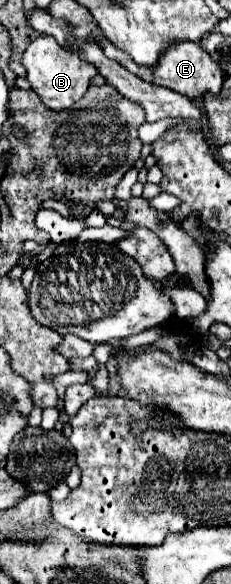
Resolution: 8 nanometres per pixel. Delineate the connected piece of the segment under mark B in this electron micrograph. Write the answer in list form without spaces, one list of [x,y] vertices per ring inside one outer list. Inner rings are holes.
[[[52,36],[36,38],[24,52],[22,64],[28,72],[28,82],[32,90],[42,98],[42,102],[52,110],[62,110],[74,106],[88,90],[90,80],[98,74],[94,66],[88,66],[76,54],[66,52]]]

